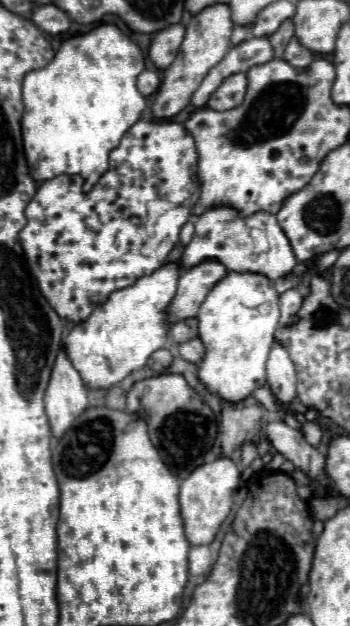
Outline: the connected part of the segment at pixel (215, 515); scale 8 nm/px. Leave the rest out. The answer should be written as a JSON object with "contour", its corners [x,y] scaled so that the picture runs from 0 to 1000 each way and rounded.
{"contour":[[[629,730],[606,740],[583,740],[583,746],[560,746],[560,752],[549,752],[549,759],[537,759],[537,765],[526,765],[526,772],[514,778],[514,810],[520,810],[531,858],[549,871],[606,867],[617,848],[646,832],[646,826],[669,807],[663,794],[680,781],[680,772],[686,772],[686,749],[651,730]]]}

